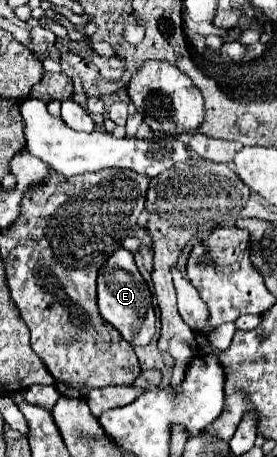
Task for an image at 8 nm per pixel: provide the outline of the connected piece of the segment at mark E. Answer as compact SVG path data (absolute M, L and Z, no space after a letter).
M125 248L115 250L101 266L97 278L97 304L105 322L109 322L125 340L137 346L137 338L153 338L155 310L151 304L151 292L143 276L139 274L133 254Z

